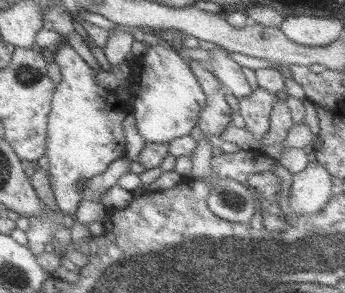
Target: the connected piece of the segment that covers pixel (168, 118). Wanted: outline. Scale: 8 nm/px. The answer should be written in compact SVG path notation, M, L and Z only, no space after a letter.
M158 43L150 46L141 57L135 57L129 65L132 115L135 116L139 135L146 143L169 143L177 137L190 135L191 129L197 125L201 109L205 108L206 96L189 67L189 60Z

